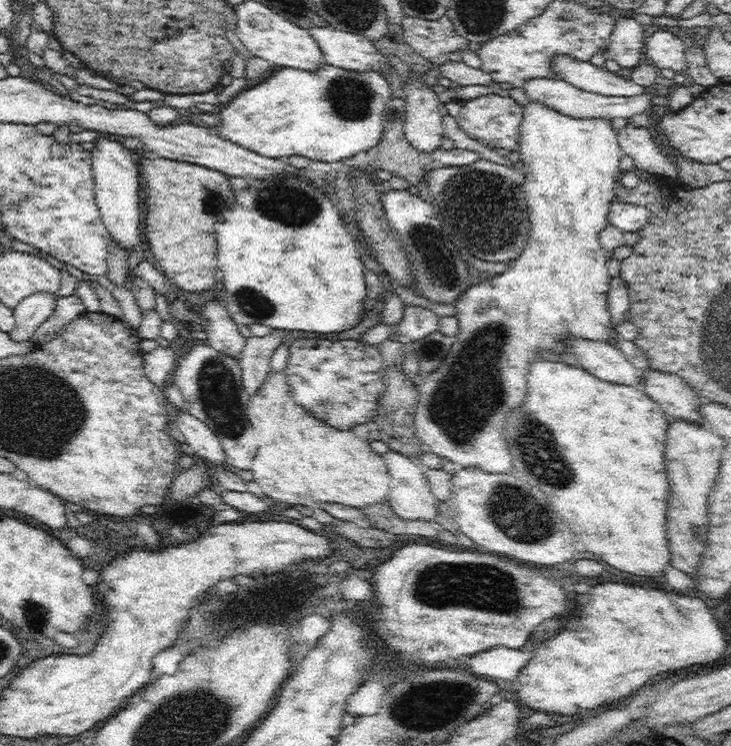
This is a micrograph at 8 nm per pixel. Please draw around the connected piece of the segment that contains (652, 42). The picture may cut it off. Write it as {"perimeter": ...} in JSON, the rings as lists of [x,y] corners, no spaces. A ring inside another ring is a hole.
{"perimeter":[[[658,30],[645,40],[644,52],[659,68],[670,68],[676,73],[685,73],[686,49],[684,42],[674,33]]]}

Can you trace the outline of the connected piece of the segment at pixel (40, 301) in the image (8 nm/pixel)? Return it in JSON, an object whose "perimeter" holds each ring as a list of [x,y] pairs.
{"perimeter":[[[34,292],[20,300],[13,309],[15,325],[9,337],[18,342],[30,341],[33,332],[52,314],[56,301],[56,294],[50,292]]]}

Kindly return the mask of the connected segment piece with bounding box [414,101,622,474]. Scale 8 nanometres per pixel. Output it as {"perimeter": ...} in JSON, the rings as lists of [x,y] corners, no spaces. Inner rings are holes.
{"perimeter":[[[529,101],[524,108],[522,116],[522,124],[520,124],[520,140],[518,151],[522,156],[519,165],[525,173],[523,193],[529,207],[529,220],[531,230],[527,244],[522,254],[514,259],[512,266],[506,271],[491,280],[478,282],[476,286],[468,288],[456,302],[456,314],[459,329],[455,335],[455,342],[450,348],[448,354],[444,357],[442,364],[438,366],[434,372],[425,374],[422,384],[418,387],[418,406],[416,406],[416,414],[414,414],[414,424],[418,440],[423,444],[425,452],[432,452],[439,457],[443,457],[454,464],[460,464],[462,468],[479,468],[488,474],[508,474],[514,473],[514,463],[510,450],[506,445],[506,437],[502,434],[504,426],[506,426],[506,416],[518,408],[520,404],[524,404],[528,387],[526,387],[526,376],[528,370],[532,366],[532,362],[539,359],[538,352],[555,351],[556,354],[571,354],[566,340],[574,340],[574,338],[583,338],[583,340],[592,340],[594,342],[614,343],[616,340],[615,327],[610,319],[610,311],[608,311],[608,292],[612,276],[606,266],[608,258],[604,254],[604,249],[600,245],[600,234],[602,230],[609,225],[608,213],[612,202],[616,200],[614,192],[614,184],[616,183],[619,164],[622,154],[620,153],[617,133],[612,129],[610,120],[600,120],[599,118],[586,118],[586,120],[578,120],[564,116],[555,110],[550,110],[547,106],[539,102]]]}

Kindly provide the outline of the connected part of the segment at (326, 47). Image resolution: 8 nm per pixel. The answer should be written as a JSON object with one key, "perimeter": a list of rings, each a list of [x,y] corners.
{"perimeter":[[[330,25],[310,28],[310,35],[318,42],[324,60],[330,66],[348,70],[375,70],[388,76],[388,59],[376,49],[372,40],[359,34],[334,29]]]}

